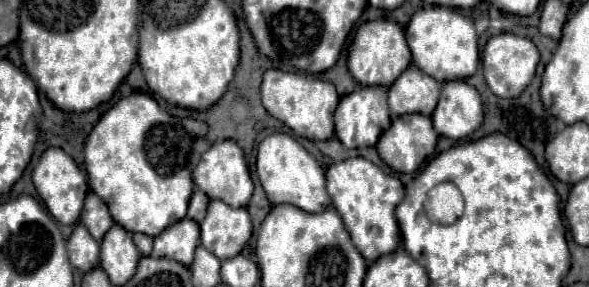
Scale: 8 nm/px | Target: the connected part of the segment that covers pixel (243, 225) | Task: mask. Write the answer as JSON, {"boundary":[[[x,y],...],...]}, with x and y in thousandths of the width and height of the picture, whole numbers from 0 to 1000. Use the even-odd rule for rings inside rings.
{"boundary":[[[358,700],[355,707],[351,756],[341,777],[341,854],[348,854],[348,868],[365,882],[375,909],[406,889],[409,868],[426,833],[426,812],[430,812],[430,784],[426,784],[426,756],[423,756],[416,721],[396,728],[389,714],[382,714],[379,700]]]}

